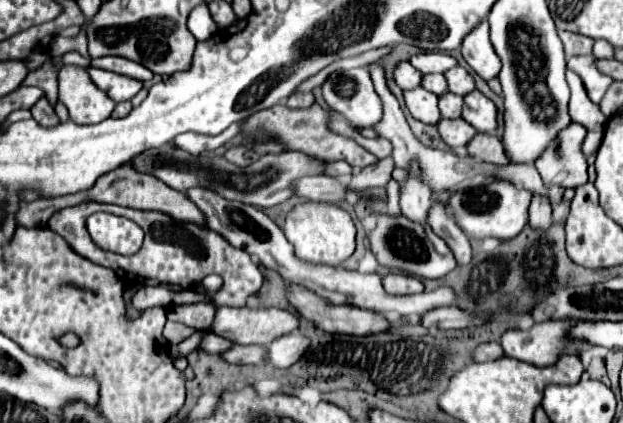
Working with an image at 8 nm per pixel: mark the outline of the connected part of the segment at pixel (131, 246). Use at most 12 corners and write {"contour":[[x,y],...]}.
{"contour":[[93,213],[87,229],[95,245],[135,255],[145,235],[135,221]]}

